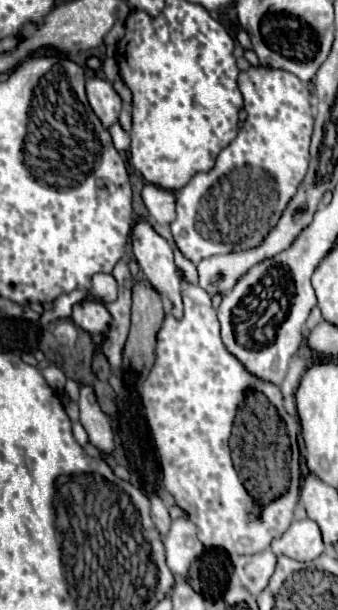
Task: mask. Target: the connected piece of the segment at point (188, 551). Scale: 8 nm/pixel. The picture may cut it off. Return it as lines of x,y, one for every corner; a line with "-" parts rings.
176,518
170,526
170,532
164,536
166,546
166,564
172,574
186,576
190,564
196,556
202,554
204,546
196,536
196,526
188,518

